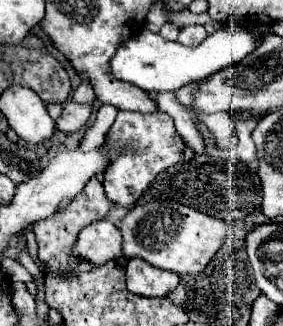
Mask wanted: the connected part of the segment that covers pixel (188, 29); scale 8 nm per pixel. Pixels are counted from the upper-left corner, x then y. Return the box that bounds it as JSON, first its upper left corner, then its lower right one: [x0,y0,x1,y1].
[178,24,208,44]

